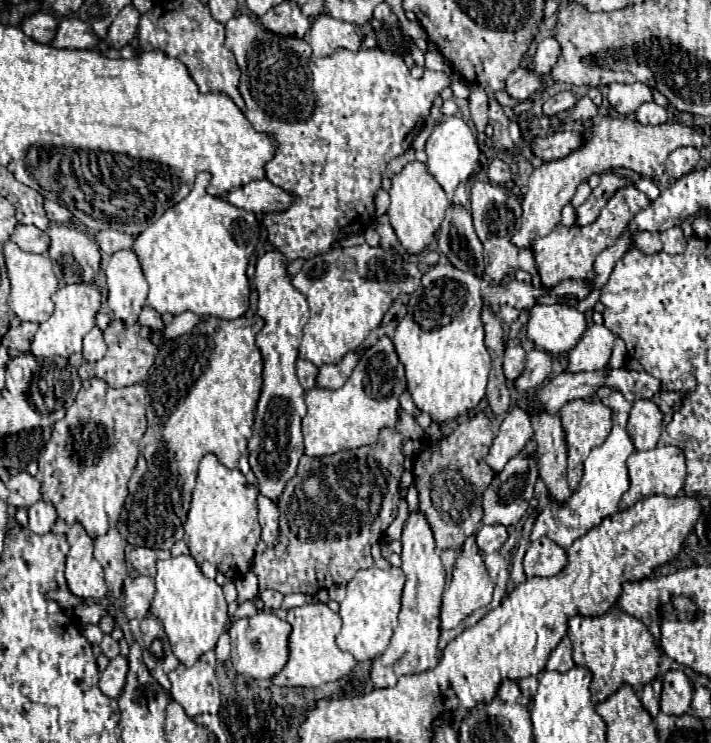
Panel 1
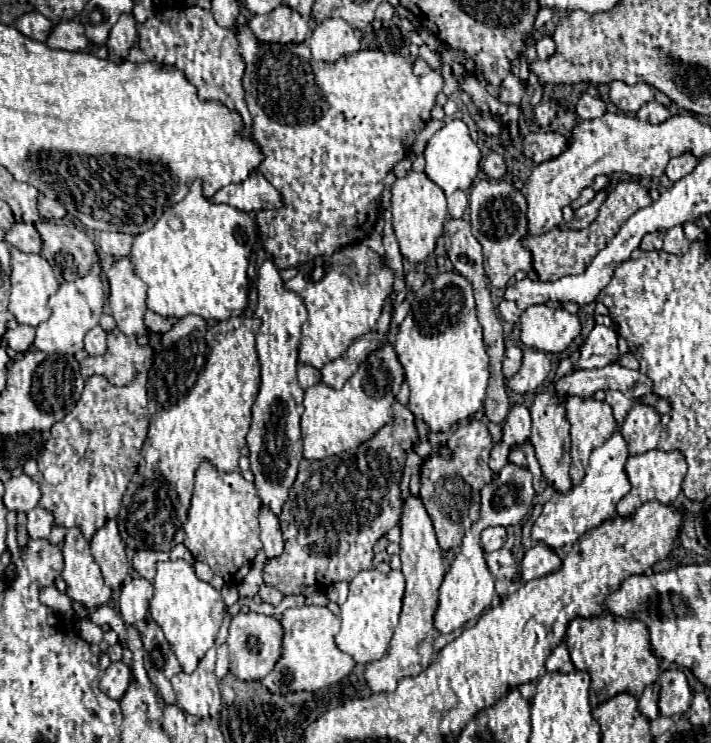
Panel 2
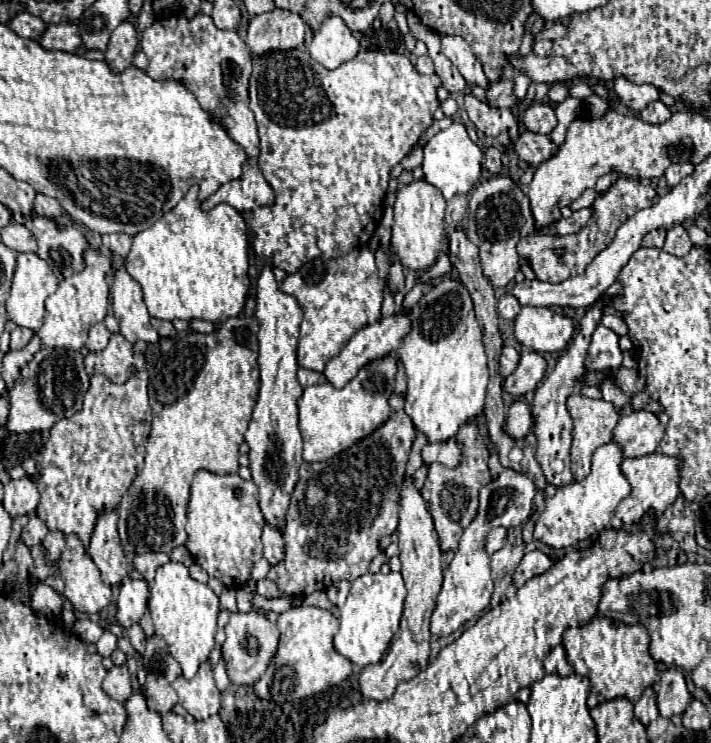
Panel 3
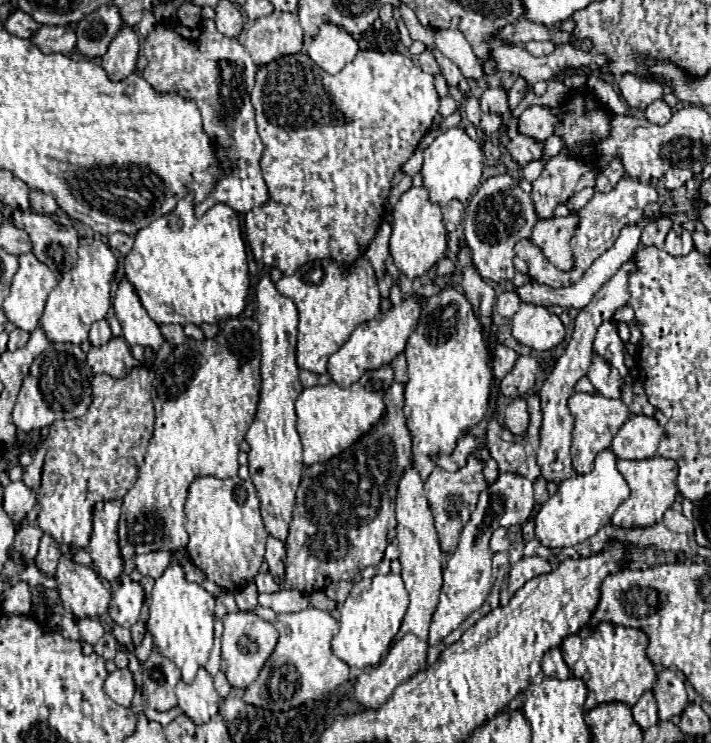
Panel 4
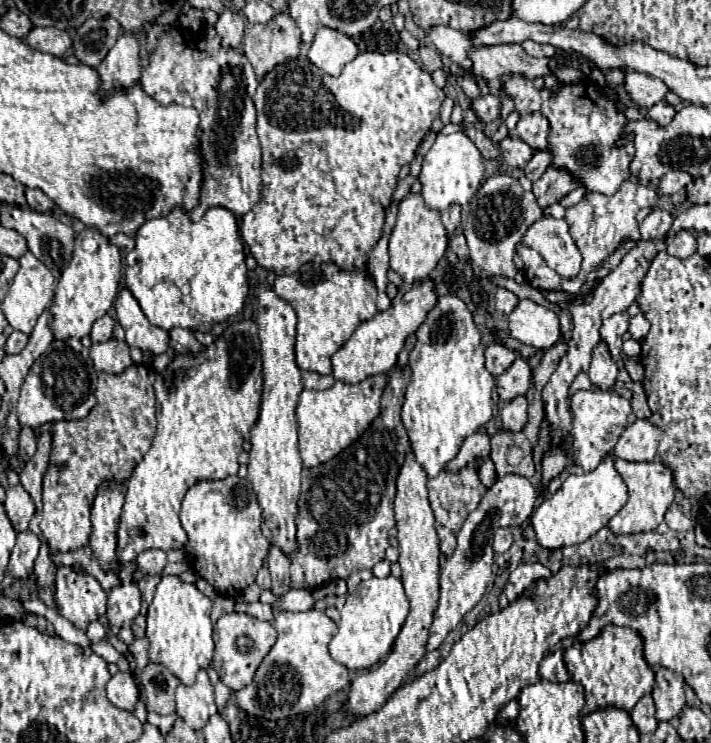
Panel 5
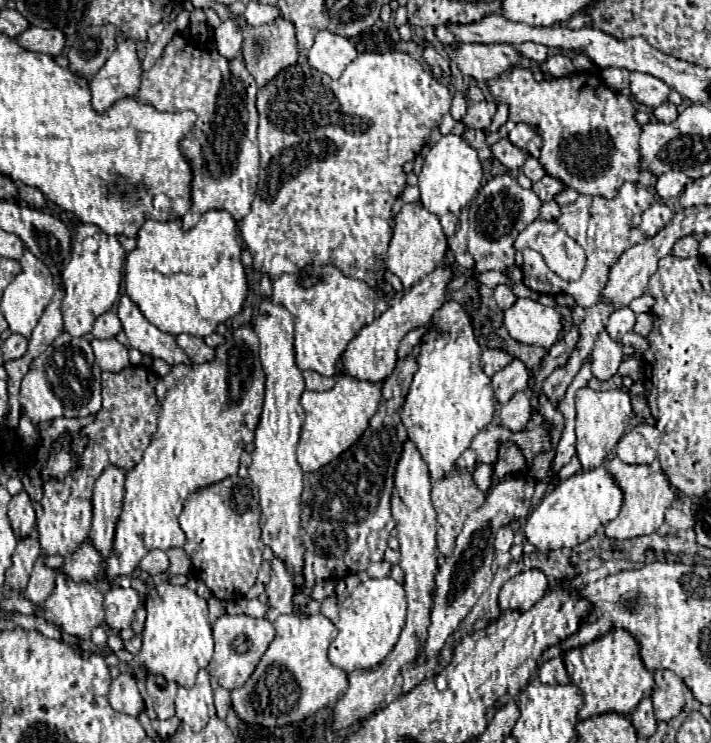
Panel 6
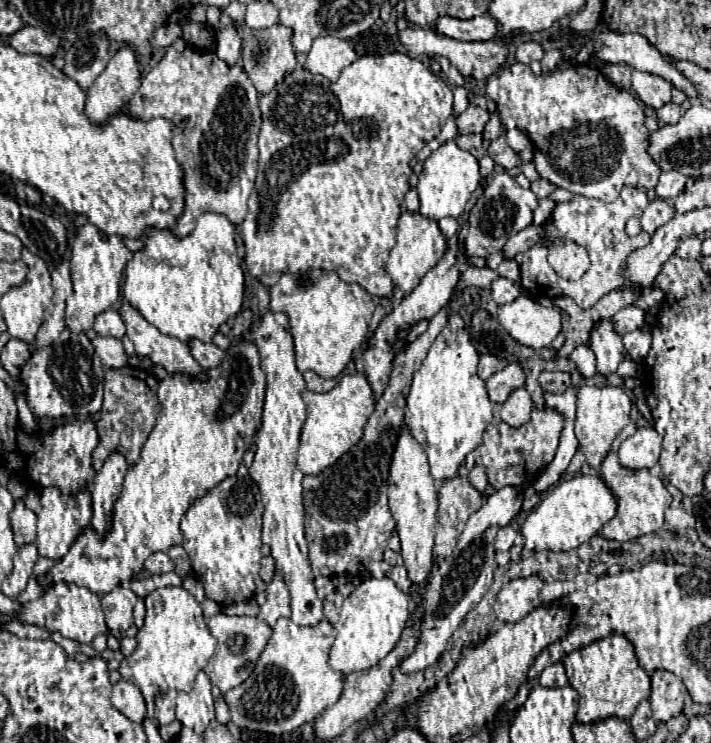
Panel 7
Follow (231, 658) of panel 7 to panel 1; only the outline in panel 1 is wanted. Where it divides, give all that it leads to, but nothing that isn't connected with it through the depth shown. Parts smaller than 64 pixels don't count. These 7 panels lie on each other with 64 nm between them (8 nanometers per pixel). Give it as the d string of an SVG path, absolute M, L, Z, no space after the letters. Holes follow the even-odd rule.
M258 612L252 618L240 618L230 628L232 638L232 664L236 672L250 678L272 678L288 662L288 638L292 626L286 620L280 620L272 612Z

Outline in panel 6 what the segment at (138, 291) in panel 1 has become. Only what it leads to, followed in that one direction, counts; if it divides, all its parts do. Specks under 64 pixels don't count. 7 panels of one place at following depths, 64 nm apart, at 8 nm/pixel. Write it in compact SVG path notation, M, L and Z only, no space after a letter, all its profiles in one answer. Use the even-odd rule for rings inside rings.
M126 294L118 302L118 318L132 348L138 348L142 354L150 354L152 358L162 358L170 366L176 362L190 362L190 358L176 346L174 336L152 326Z

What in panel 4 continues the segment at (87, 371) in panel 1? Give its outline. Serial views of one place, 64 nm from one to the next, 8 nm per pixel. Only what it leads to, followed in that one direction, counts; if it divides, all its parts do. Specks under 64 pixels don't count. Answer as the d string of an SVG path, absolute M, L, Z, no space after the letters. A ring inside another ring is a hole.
M114 336L106 346L92 348L86 356L86 362L94 374L104 372L112 378L124 378L132 368L140 366L130 352L130 344L118 336Z

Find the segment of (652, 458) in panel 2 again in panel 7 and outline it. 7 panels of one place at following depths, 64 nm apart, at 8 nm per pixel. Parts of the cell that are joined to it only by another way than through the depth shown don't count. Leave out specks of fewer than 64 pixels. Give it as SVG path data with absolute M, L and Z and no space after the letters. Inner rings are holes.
M632 422L628 428L622 430L622 434L616 438L616 442L612 444L612 450L610 454L606 456L606 460L602 462L602 478L604 482L612 488L612 492L616 494L618 498L618 512L616 516L604 524L602 528L602 536L608 538L608 540L618 540L618 542L624 542L624 540L634 540L638 536L644 536L644 534L652 534L656 530L662 528L664 524L664 512L666 508L672 504L672 496L670 492L666 490L666 486L662 484L662 478L658 476L652 476L646 468L642 470L630 470L630 468L624 468L620 462L618 462L618 456L616 456L616 448L618 448L618 442L622 442L628 434L632 434L636 430L636 424Z

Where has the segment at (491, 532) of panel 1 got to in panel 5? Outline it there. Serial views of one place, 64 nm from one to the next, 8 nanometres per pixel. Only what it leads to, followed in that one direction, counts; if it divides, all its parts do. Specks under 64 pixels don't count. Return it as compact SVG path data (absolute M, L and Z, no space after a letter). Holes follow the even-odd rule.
M498 528L496 534L494 534L494 542L492 542L492 548L496 554L502 554L510 548L512 544L512 532L510 528Z

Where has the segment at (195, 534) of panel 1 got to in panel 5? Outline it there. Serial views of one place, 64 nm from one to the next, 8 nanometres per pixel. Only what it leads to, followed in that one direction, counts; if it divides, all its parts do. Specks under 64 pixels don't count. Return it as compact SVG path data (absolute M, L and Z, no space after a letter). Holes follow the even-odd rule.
M228 476L224 480L196 482L182 502L180 520L188 534L184 552L192 568L202 574L208 584L220 594L232 598L246 586L254 584L256 572L262 568L270 544L260 530L260 506L250 480Z

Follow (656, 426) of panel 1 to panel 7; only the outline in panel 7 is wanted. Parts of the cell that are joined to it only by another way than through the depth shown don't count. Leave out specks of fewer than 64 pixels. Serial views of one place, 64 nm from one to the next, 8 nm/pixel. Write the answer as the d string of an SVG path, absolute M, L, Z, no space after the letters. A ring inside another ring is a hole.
M638 428L632 436L628 436L620 448L620 464L626 468L652 468L658 462L662 448L662 436L654 428Z

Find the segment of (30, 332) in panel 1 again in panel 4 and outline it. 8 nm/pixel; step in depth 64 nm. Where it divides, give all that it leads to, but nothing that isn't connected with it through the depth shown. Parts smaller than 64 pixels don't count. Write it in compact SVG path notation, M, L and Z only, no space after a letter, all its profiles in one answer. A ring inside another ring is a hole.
M16 328L16 330L10 334L10 340L8 340L8 350L18 350L18 348L22 348L22 346L28 342L28 338L30 338L30 332Z

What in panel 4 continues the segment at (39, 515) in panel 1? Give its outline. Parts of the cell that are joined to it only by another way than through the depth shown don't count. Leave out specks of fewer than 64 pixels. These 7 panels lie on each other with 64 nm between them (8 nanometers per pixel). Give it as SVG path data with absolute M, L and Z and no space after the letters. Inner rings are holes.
M28 524L26 528L22 528L18 534L16 534L16 540L14 540L14 548L16 548L16 554L12 556L14 560L16 558L36 558L38 554L38 544L40 544L40 538L42 538L42 528L36 526L36 524Z

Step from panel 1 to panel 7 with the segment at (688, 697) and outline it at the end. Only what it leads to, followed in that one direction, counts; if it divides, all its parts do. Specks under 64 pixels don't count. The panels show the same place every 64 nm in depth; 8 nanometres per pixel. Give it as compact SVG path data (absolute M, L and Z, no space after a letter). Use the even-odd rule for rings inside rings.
M656 670L652 674L652 712L656 722L666 722L682 712L684 684L668 670Z

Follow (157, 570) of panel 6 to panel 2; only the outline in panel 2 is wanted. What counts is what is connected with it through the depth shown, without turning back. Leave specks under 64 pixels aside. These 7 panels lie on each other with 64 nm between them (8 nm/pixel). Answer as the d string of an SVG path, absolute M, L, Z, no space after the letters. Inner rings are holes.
M136 550L132 564L140 576L152 580L156 574L156 562L160 562L160 560L168 560L168 554L166 552L154 552L154 550Z

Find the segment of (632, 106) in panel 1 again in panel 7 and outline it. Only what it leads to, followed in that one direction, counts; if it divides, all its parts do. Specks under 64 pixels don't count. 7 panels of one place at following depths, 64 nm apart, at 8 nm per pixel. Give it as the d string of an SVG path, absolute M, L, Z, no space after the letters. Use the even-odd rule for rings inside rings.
M634 70L634 72L632 72L632 90L638 94L638 98L640 98L646 106L652 106L654 110L658 110L660 106L664 106L664 104L670 102L672 84L666 82L666 80L660 78L660 76Z

